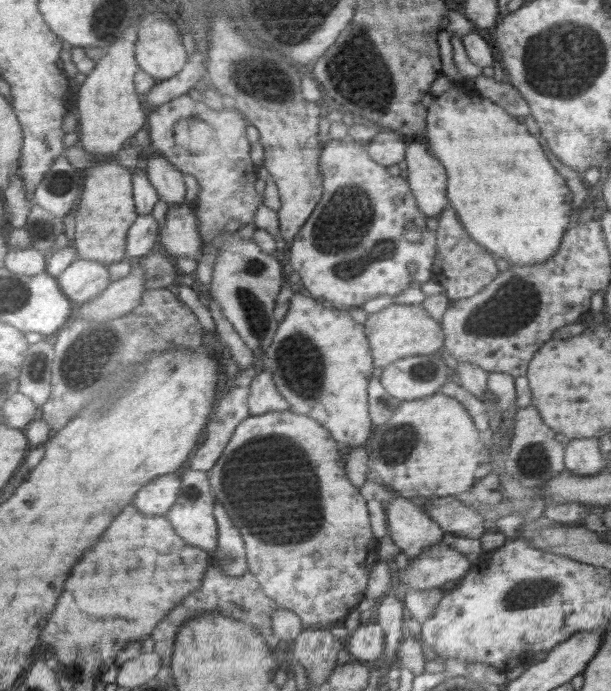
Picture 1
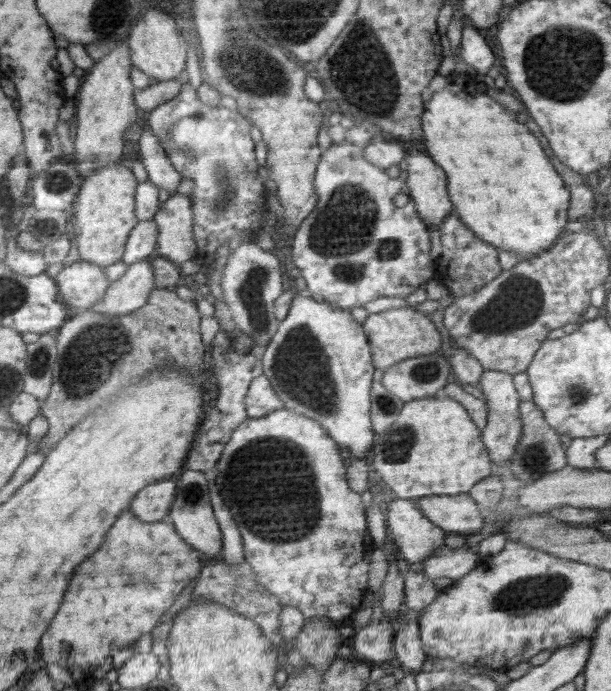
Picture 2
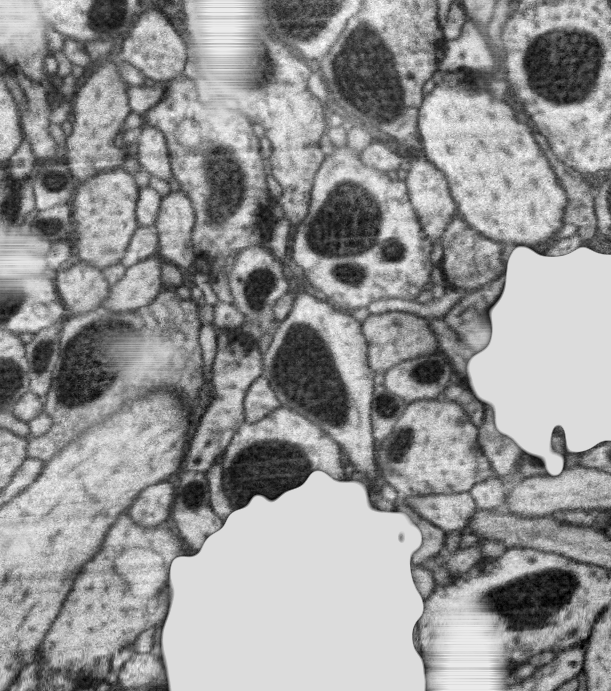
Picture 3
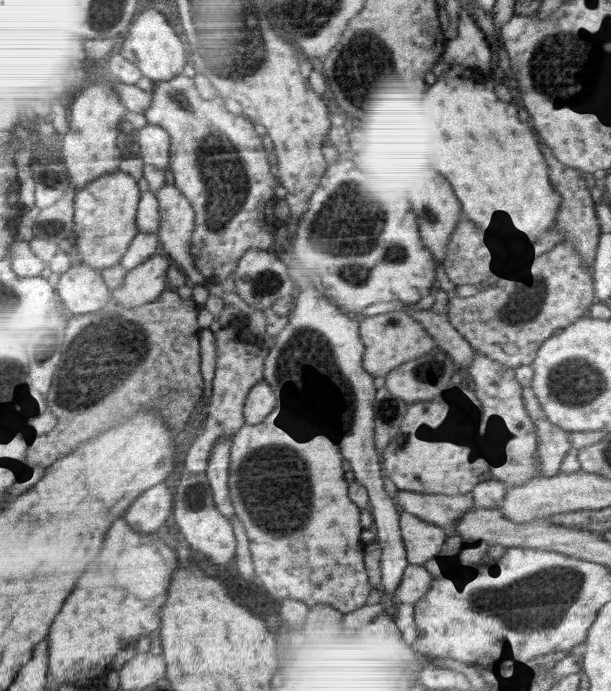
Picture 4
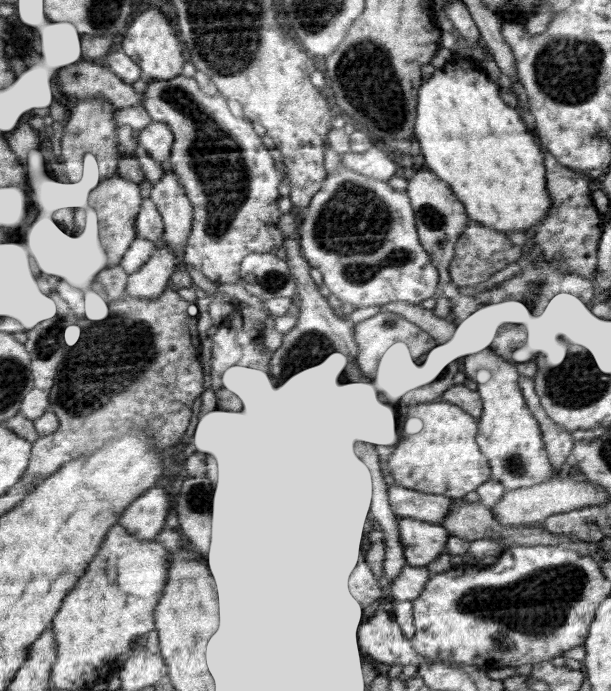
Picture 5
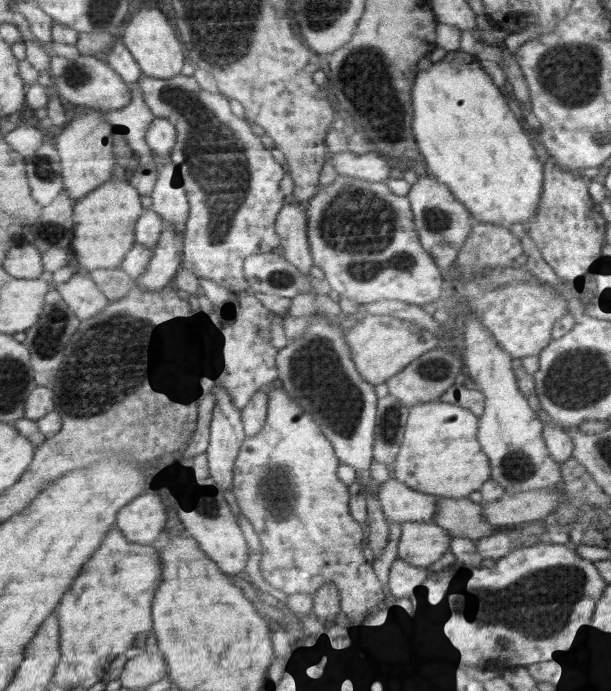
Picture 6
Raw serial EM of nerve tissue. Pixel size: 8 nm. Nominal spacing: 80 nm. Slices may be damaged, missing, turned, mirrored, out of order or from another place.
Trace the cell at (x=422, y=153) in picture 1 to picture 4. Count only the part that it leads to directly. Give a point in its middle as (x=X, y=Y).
(x=433, y=199)

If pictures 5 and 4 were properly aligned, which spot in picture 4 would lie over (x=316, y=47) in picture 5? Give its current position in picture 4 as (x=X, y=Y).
(x=316, y=47)

